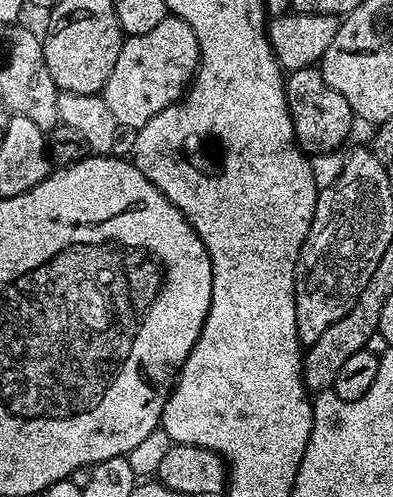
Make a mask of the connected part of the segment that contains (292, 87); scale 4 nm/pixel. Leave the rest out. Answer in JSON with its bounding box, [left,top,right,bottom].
[285,67,354,157]

